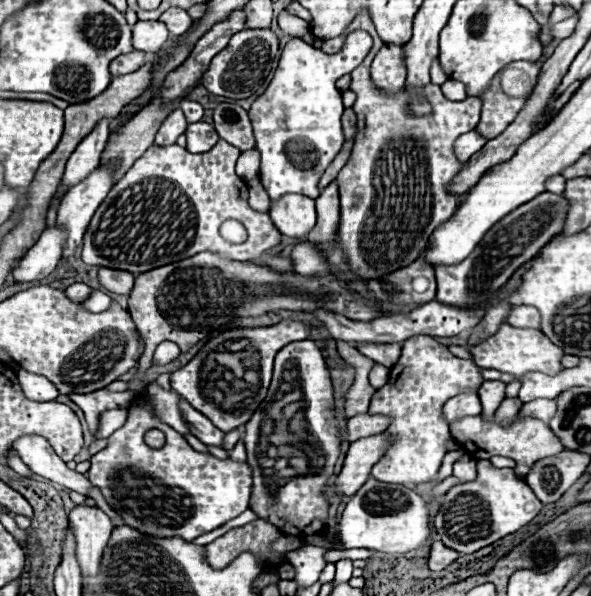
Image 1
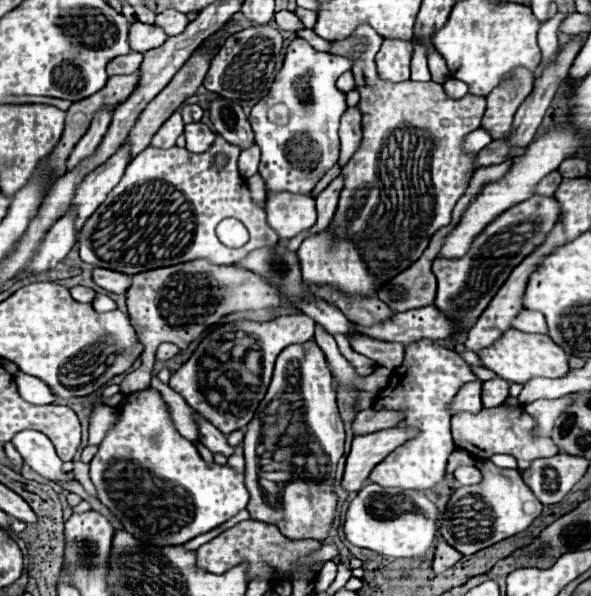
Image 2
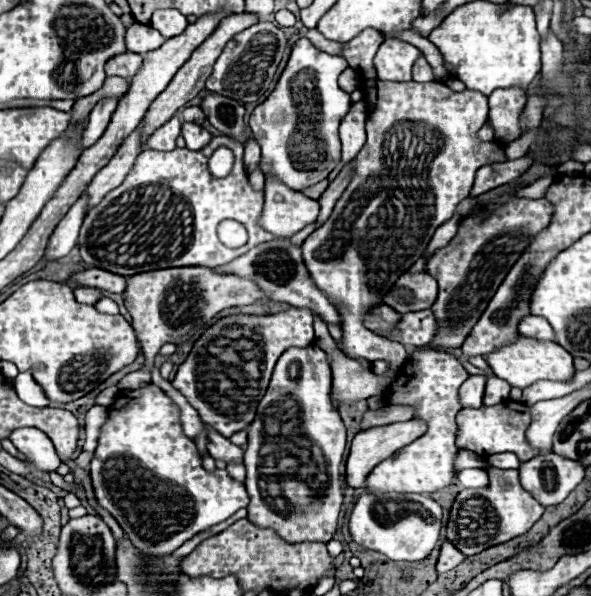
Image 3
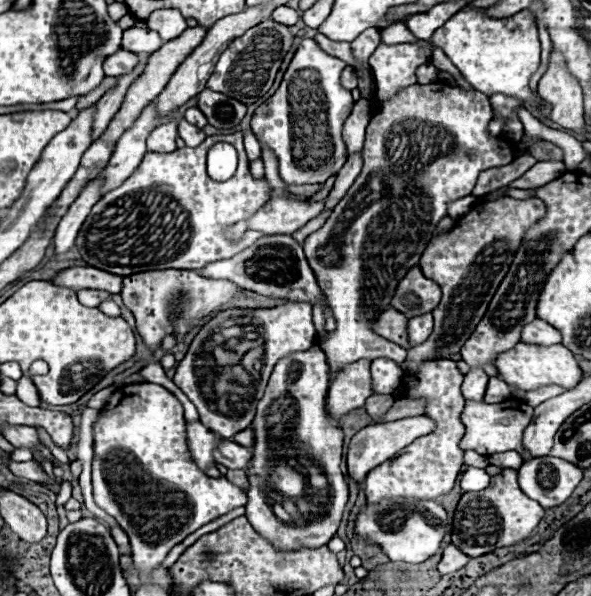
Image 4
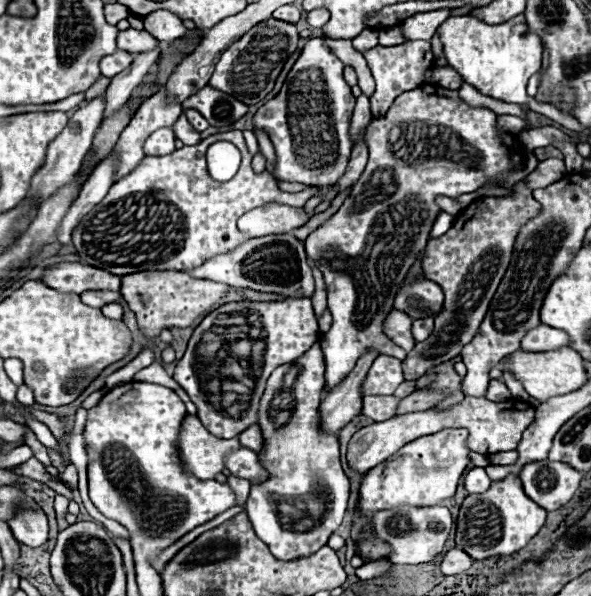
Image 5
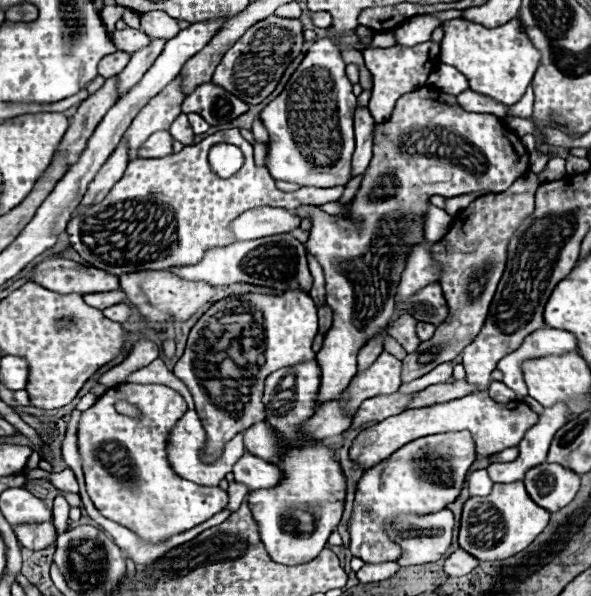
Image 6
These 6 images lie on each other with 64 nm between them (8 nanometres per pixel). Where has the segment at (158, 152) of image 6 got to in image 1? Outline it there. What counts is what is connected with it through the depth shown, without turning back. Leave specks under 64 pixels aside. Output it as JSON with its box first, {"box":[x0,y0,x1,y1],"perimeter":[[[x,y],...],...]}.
{"box":[154,108,188,146],"perimeter":[[[180,108],[172,110],[166,116],[166,120],[162,122],[162,126],[160,126],[158,134],[156,134],[156,142],[154,144],[158,144],[158,146],[170,146],[170,144],[174,144],[176,138],[186,132],[186,126],[188,126],[188,122],[186,122],[186,116],[182,114],[182,110]]]}

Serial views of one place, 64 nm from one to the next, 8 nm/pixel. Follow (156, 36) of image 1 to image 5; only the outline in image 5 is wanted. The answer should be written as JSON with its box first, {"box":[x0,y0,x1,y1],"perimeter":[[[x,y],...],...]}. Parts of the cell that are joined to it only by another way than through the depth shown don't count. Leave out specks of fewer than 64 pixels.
{"box":[118,28,160,54],"perimeter":[[[128,28],[128,30],[122,30],[118,34],[118,48],[126,50],[130,54],[140,54],[140,52],[146,52],[146,50],[154,50],[154,46],[158,46],[158,44],[160,42],[152,34],[146,34],[146,30]]]}

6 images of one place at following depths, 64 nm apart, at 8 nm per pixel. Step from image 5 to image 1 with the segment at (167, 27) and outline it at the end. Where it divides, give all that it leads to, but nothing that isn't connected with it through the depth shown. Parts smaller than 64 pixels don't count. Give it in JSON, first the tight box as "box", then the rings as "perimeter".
{"box":[160,8,192,36],"perimeter":[[[170,8],[160,16],[160,22],[164,22],[170,30],[170,36],[182,36],[190,26],[192,26],[192,18],[188,16],[186,10],[178,10],[178,8]]]}

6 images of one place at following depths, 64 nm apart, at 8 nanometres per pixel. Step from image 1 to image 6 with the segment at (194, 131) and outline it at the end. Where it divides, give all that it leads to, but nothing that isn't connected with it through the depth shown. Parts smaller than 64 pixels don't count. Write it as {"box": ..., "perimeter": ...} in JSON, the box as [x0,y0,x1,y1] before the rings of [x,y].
{"box":[170,114,194,146],"perimeter":[[[180,114],[180,116],[174,120],[174,124],[170,126],[170,134],[172,134],[174,140],[182,142],[184,146],[194,144],[194,134],[192,134],[192,130],[190,130],[190,124],[188,124],[186,114]]]}

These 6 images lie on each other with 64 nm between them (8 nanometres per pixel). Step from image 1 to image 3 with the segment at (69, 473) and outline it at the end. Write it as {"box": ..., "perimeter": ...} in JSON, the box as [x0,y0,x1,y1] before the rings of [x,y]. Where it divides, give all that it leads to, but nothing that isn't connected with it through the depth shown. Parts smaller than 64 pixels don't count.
{"box":[10,428,60,472],"perimeter":[[[18,428],[10,434],[12,444],[34,464],[36,470],[56,472],[60,466],[60,458],[54,450],[50,438],[38,428]]]}

